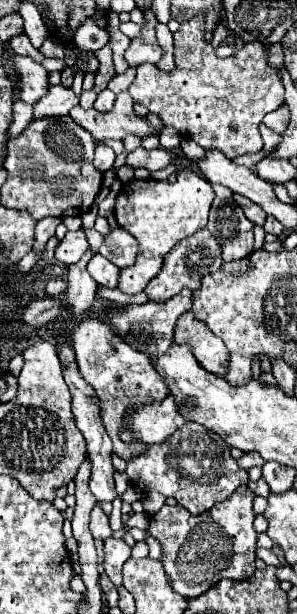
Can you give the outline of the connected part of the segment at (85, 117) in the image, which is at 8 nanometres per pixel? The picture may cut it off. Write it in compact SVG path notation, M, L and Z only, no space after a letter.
M120 92L116 96L114 102L114 110L100 114L94 108L90 110L82 110L80 106L74 106L70 110L70 116L74 118L76 124L80 124L84 130L88 130L94 140L106 140L106 138L114 138L114 140L124 140L128 134L134 134L138 138L146 138L146 136L160 136L160 130L154 130L144 116L138 116L132 110L132 96L128 92Z

